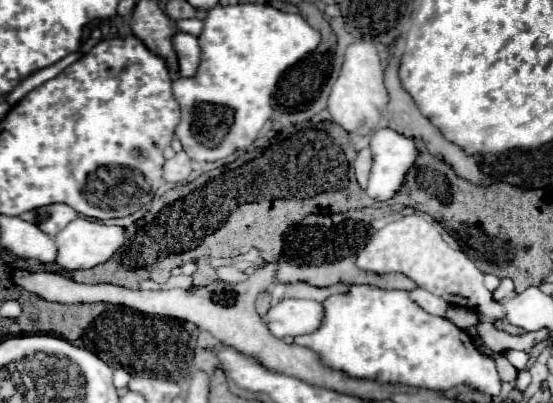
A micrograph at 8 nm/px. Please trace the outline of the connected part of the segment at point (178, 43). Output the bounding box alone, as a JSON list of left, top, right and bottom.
[172,33,200,77]

